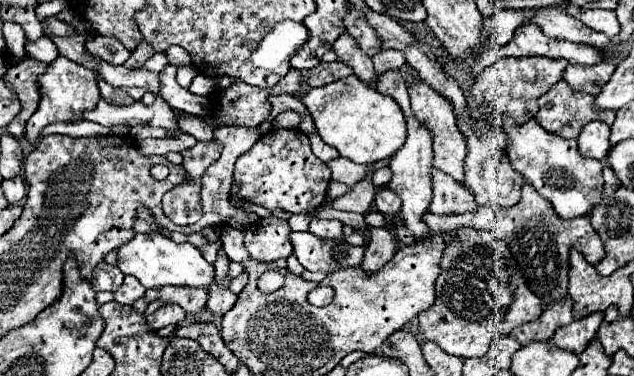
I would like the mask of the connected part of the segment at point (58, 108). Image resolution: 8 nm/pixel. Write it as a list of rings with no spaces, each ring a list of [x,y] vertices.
[[[58,57],[54,63],[50,63],[50,69],[46,69],[46,73],[42,73],[38,79],[38,89],[40,89],[40,105],[26,123],[26,141],[30,145],[38,141],[40,131],[46,125],[56,123],[56,121],[78,121],[82,113],[94,109],[100,99],[96,73],[74,61],[68,61],[66,57]]]

